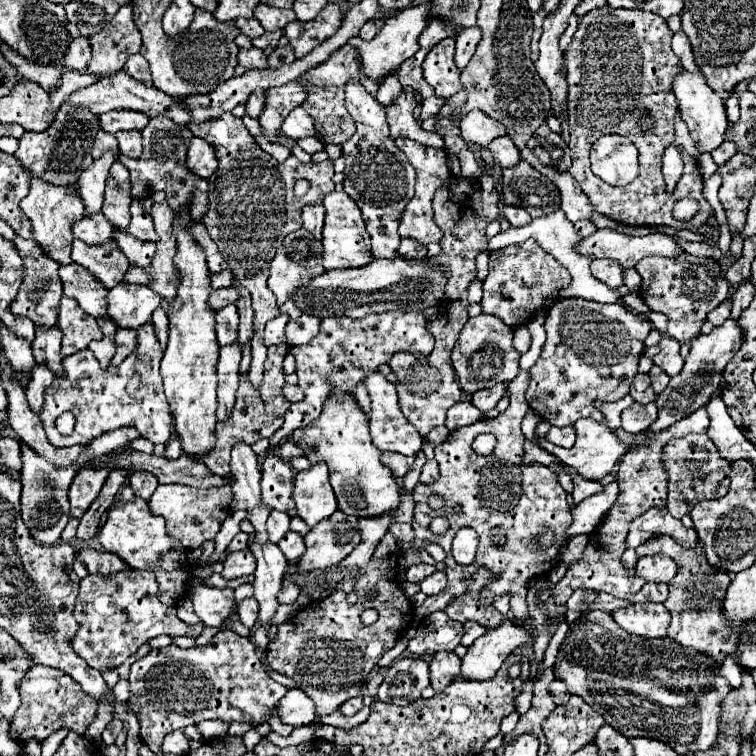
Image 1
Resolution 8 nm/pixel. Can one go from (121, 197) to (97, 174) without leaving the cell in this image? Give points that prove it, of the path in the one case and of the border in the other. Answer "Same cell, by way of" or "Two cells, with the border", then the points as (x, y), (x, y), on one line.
Two cells, with the border (102, 212), (108, 173), (111, 169), (111, 166), (116, 162), (116, 159)

